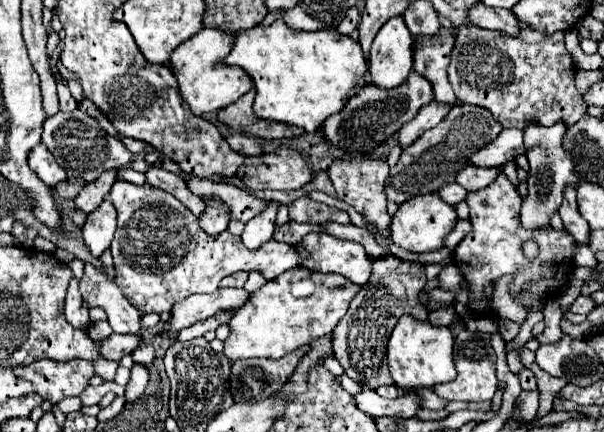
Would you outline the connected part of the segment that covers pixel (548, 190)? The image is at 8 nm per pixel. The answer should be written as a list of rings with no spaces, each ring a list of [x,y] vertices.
[[[562,123],[552,127],[530,125],[524,129],[524,145],[528,149],[526,157],[530,161],[528,173],[528,193],[522,197],[522,225],[526,229],[550,229],[550,217],[558,213],[558,205],[562,203],[562,191],[566,185],[578,185],[578,177],[574,175],[574,163],[570,153],[562,149],[562,135],[566,127]]]

